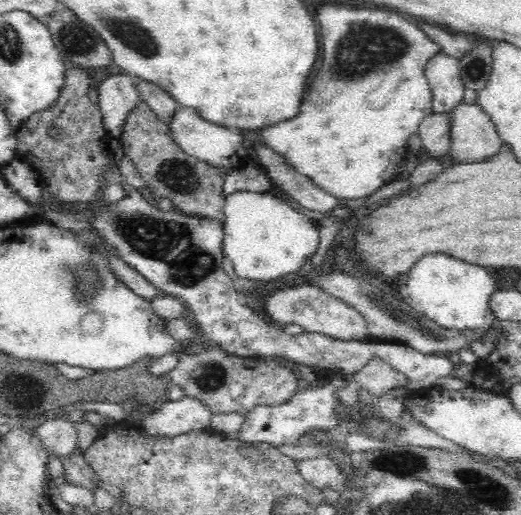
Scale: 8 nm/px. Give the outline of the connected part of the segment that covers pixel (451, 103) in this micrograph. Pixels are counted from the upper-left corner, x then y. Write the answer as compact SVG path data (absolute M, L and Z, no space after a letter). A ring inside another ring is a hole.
M441 51L429 60L424 68L424 74L433 95L433 113L449 114L454 106L463 103L466 88L458 69L457 58Z

